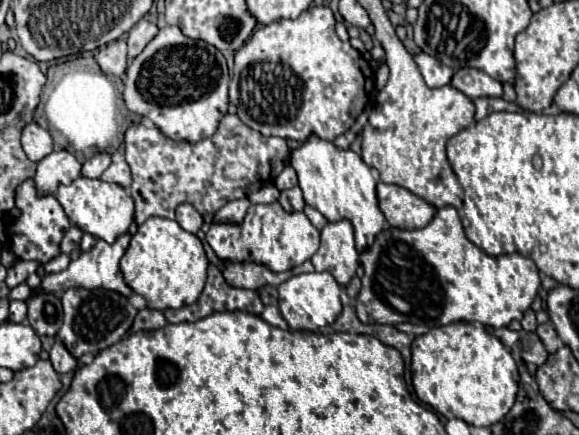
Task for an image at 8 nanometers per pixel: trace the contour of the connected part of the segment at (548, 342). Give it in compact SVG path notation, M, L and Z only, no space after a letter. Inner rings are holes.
M551 322L539 324L539 326L537 326L537 334L539 334L543 346L547 348L547 352L553 354L553 352L559 348L559 338L557 338L557 332L555 332L555 328L553 328Z

